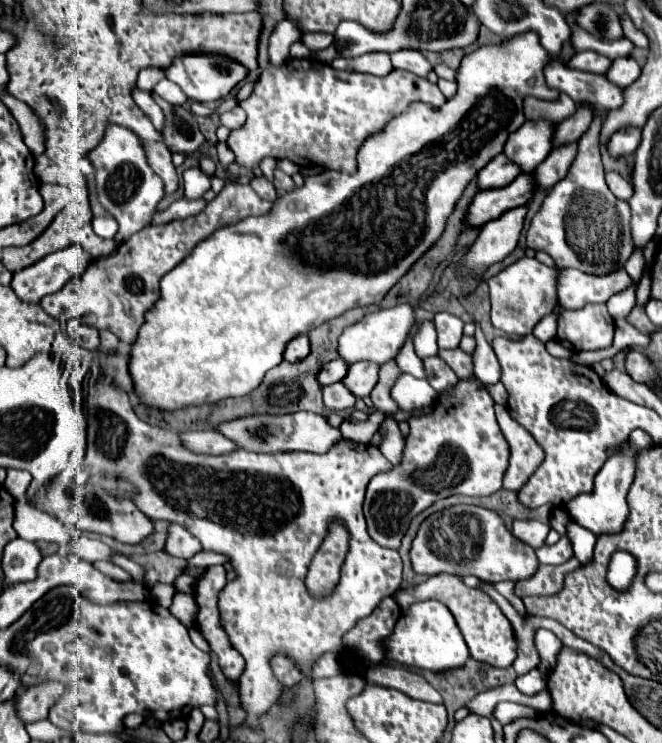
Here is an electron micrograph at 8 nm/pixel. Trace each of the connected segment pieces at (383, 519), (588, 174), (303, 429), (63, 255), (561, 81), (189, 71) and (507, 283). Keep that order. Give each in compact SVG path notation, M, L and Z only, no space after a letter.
M462 379L454 387L452 395L440 395L434 409L426 415L416 415L410 433L406 437L406 449L402 465L396 465L388 473L380 473L372 477L366 499L364 499L364 517L368 523L370 537L388 549L398 549L400 539L404 537L410 521L428 509L436 499L450 497L450 495L492 495L502 489L504 469L508 469L510 449L508 443L498 427L494 417L494 401L488 393L488 387L476 379Z
M600 115L578 141L578 155L568 175L558 181L546 195L540 211L528 229L528 247L546 251L558 269L578 269L592 275L606 275L622 269L632 255L630 239L630 205L618 201L606 181L600 161Z
M294 413L294 415L246 415L232 421L222 421L214 431L222 433L230 441L236 443L238 449L254 451L254 453L278 453L278 451L310 451L310 453L326 453L336 441L342 439L342 433L336 427L330 427L324 415L316 413Z
M66 247L50 253L40 263L14 273L10 287L24 303L40 303L44 295L56 293L64 281L82 273L90 263L90 255L80 247Z
M550 61L550 65L546 65L544 75L548 87L564 91L576 103L592 101L602 111L618 109L624 103L622 89L616 89L616 85L612 85L612 81L608 81L604 75L572 69L562 63L558 65L556 61Z
M190 53L184 57L176 57L166 69L166 77L172 83L176 83L188 95L188 99L200 103L212 103L224 99L246 75L248 69L244 69L244 65L232 61L232 57L222 57L216 53Z
M524 257L488 279L492 301L492 325L508 335L524 337L532 333L536 323L556 307L556 277L558 269L542 265L538 259Z

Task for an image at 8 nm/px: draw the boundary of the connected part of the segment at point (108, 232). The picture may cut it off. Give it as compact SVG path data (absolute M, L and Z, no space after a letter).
M110 215L108 217L94 217L92 225L94 225L94 233L102 239L114 239L118 233L118 223Z

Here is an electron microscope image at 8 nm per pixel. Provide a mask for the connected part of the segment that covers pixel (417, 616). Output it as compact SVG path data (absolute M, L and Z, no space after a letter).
M420 601L410 605L398 619L394 633L388 637L388 641L384 641L384 647L388 659L396 659L400 663L430 671L462 667L470 655L462 633L454 621L454 615L440 601Z

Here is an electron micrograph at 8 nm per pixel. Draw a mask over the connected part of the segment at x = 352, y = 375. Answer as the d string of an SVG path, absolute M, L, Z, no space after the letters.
M370 361L352 363L348 367L348 375L344 377L344 385L356 397L366 397L366 395L370 395L372 387L378 383L378 369L380 369L380 365L370 363Z

